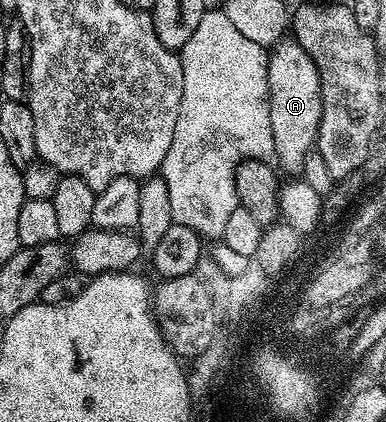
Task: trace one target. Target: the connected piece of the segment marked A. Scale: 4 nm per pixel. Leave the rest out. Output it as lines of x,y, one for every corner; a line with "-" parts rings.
285,37
271,48
268,57
268,108
270,109
272,132
274,133
274,159
281,168
292,171
288,173
303,172
304,162
316,145
316,138
320,132
322,121
322,85
316,63
306,53
306,49
295,38

